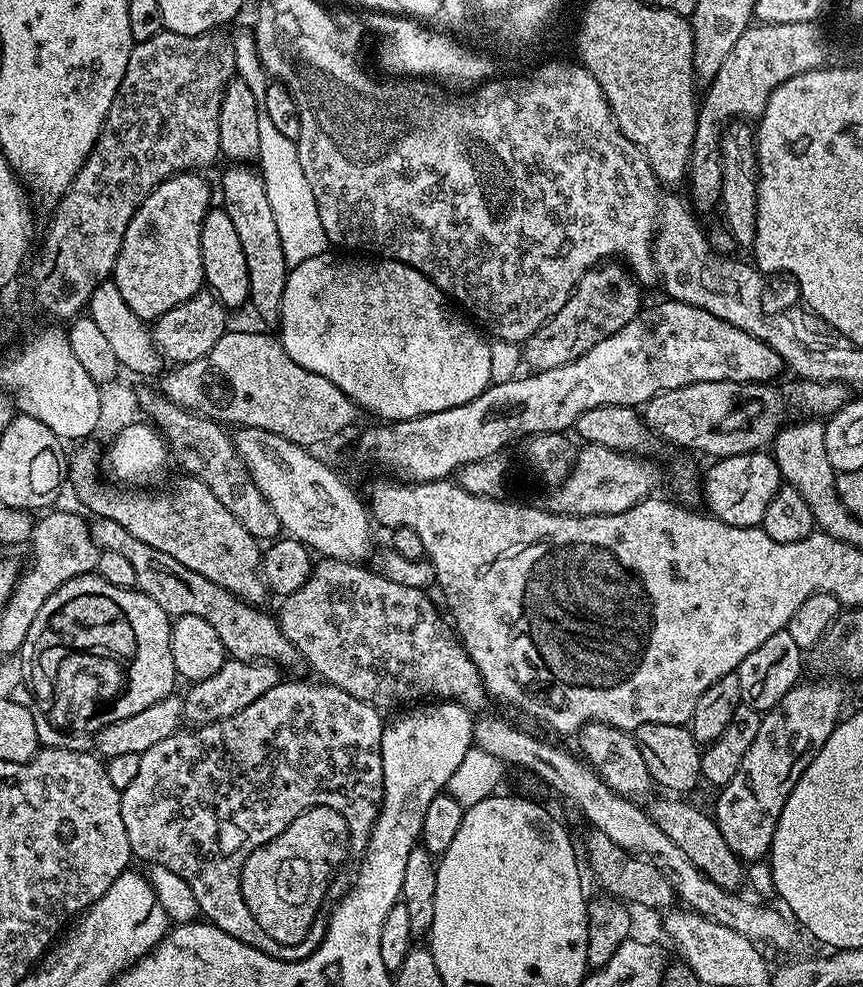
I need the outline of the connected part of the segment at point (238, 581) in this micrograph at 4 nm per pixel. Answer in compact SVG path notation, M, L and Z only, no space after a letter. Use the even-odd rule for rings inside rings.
M84 442L79 445L76 453L71 453L66 464L66 480L76 491L76 496L92 512L97 512L97 517L118 522L134 538L146 542L154 550L162 550L162 554L170 554L174 562L182 562L186 570L194 570L202 574L202 578L210 578L218 586L222 586L226 591L234 594L239 600L244 600L247 604L257 606L267 605L270 589L264 582L262 571L262 544L255 536L210 494L210 490L200 480L194 479L187 474L181 475L181 480L173 486L172 492L144 492L148 490L120 490L124 492L107 492L100 485L100 448L93 442Z

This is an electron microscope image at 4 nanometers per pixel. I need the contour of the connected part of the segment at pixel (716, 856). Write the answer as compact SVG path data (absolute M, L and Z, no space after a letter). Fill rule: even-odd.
M668 799L672 800L653 802L652 808L650 807L652 820L670 837L670 842L676 843L686 854L686 858L690 858L690 862L694 862L694 866L698 866L698 870L702 870L702 874L710 878L710 882L729 890L739 889L739 884L743 885L746 880L745 865L736 852L726 846L726 838L722 838L722 830L718 830L715 819L709 813L707 816L702 809L687 804L684 801L687 799Z

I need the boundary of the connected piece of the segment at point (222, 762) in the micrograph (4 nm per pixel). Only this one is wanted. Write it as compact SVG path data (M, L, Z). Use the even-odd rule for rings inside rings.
M288 680L276 684L274 690L266 690L262 698L250 702L246 710L238 710L238 714L230 714L230 718L222 718L213 724L201 724L193 727L193 732L184 732L177 730L170 738L162 738L155 746L150 746L150 750L140 753L138 762L138 774L134 777L134 782L126 786L120 793L120 805L122 806L122 822L126 822L126 838L130 838L132 855L137 861L148 860L149 865L161 864L166 866L166 870L174 870L178 878L182 878L194 890L194 898L200 907L200 916L209 924L213 924L218 930L230 934L230 938L238 938L238 942L246 942L246 946L254 946L262 950L267 956L273 956L279 960L301 960L307 956L308 948L299 948L297 944L279 944L258 922L254 922L254 914L250 914L250 906L240 893L240 879L242 878L242 866L246 858L258 846L278 838L298 814L302 814L307 808L313 808L315 804L325 804L342 814L348 823L348 831L351 839L360 843L360 846L367 845L373 826L376 825L376 819L380 813L380 808L384 804L384 775L382 774L382 734L384 733L385 721L380 720L381 713L372 705L346 694L333 684L315 682L316 684L307 684L304 680Z

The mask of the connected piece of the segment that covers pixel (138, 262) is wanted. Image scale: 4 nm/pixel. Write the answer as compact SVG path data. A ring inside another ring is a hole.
M195 171L181 172L179 176L164 180L136 207L135 214L130 217L130 226L126 226L126 238L122 238L122 250L116 259L111 279L118 286L118 294L122 294L122 302L126 302L126 306L130 306L130 310L134 310L142 321L154 322L205 287L200 249L202 222L213 201L207 182L200 176L203 175Z

